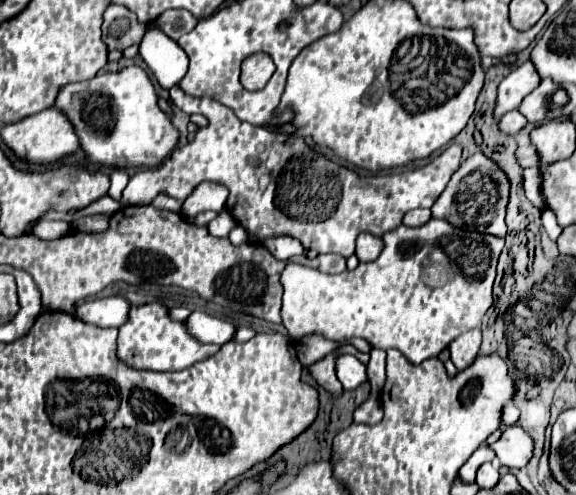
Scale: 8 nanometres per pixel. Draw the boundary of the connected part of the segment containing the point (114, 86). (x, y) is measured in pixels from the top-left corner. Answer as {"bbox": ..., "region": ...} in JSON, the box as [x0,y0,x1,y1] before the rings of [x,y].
{"bbox":[55,65,179,167],"region":[[[137,65],[117,73],[103,73],[89,81],[65,85],[55,107],[73,119],[87,159],[105,167],[159,165],[175,149],[179,139],[171,117],[157,105],[153,83]]]}

